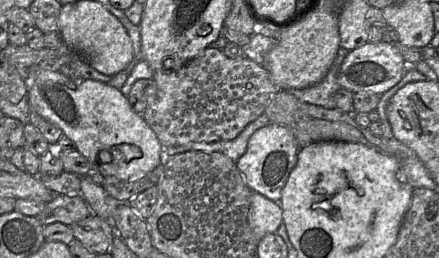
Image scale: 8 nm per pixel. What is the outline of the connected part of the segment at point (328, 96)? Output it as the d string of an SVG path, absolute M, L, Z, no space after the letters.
M339 48L330 70L319 83L306 88L291 89L288 91L303 102L326 108L336 108L333 101L333 94L337 89L342 88L338 84L338 75L339 69L348 52L345 48Z

